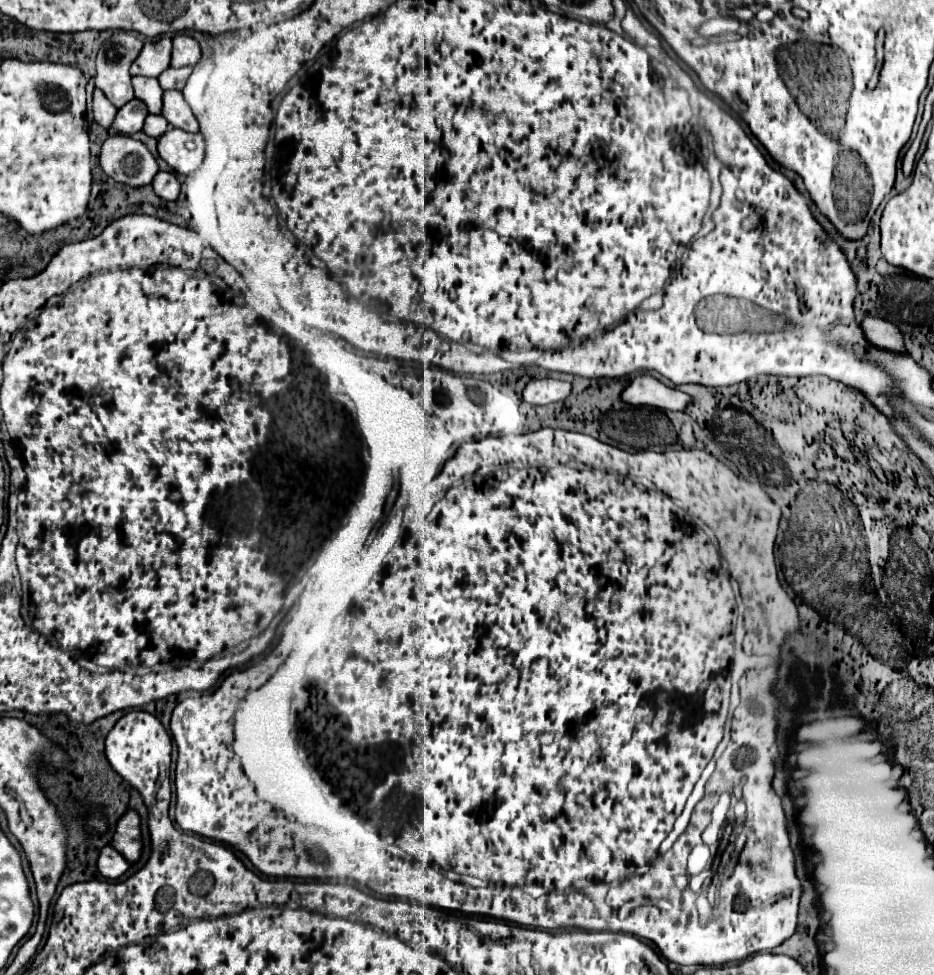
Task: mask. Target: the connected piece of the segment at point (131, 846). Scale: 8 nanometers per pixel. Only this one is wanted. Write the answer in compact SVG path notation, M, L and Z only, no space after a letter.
M126 810L120 816L110 846L116 848L128 862L136 862L140 858L140 816L134 810Z

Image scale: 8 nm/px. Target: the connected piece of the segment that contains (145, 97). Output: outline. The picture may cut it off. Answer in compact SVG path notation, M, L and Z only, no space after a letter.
M134 76L132 78L132 86L134 86L134 96L140 98L142 102L146 102L146 106L148 106L148 110L152 114L160 114L162 112L162 94L164 94L164 90L160 88L156 78Z

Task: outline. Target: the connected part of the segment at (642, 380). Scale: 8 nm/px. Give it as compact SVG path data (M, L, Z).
M648 374L636 376L628 384L628 388L622 392L622 400L634 406L654 406L662 410L680 410L680 412L684 412L692 404L692 396L676 388L668 388Z

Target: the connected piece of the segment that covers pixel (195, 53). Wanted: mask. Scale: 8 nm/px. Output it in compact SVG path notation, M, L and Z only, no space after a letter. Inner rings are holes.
M176 34L174 36L174 48L172 48L172 66L194 66L200 60L200 44L188 36L188 34Z

